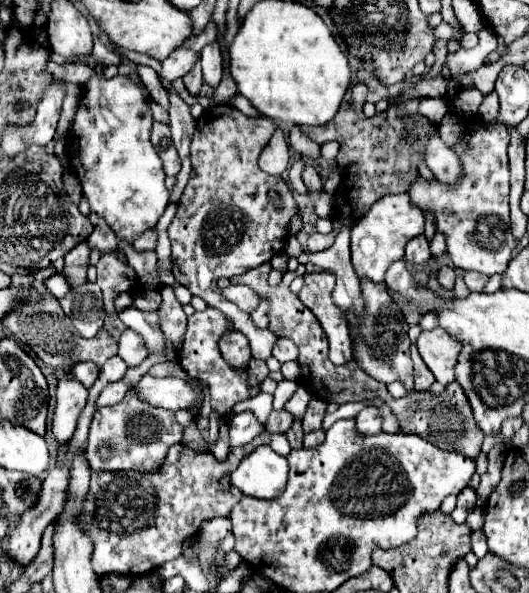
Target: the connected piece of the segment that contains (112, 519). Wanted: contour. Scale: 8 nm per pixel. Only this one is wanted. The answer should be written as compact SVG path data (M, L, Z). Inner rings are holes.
M264 433L256 437L252 443L244 447L232 447L226 461L216 461L212 453L198 453L182 443L170 447L168 459L164 461L164 467L156 473L140 473L140 471L114 471L114 473L92 473L90 479L90 491L82 507L80 515L80 527L90 535L94 541L94 553L92 553L92 567L94 571L102 575L110 573L124 573L130 577L148 575L162 563L176 559L182 555L182 541L196 535L202 521L212 517L226 517L228 511L234 507L234 499L242 499L242 491L232 487L228 491L222 489L220 479L224 475L230 475L238 463L244 459L244 455L252 453L260 445L268 445L270 435Z

